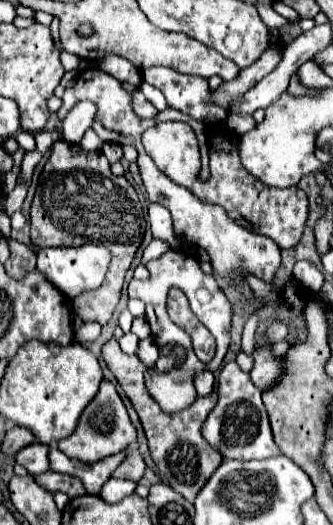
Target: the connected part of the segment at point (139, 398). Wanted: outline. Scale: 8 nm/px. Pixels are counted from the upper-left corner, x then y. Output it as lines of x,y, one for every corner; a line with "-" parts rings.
110,340
102,346
102,358
108,364
108,368
112,370
112,374
118,378
122,390
130,398
134,410
138,412
142,428
148,438
150,456
152,456
154,464
158,466
162,478
166,480
168,486
172,486
178,494
182,494
188,502
192,502
196,498
198,490
206,484
206,480
212,476
212,472
222,462
222,454
218,450
210,448
210,444
202,436
202,424
204,424
206,416
210,414
210,410
216,406
216,392
208,396
208,404
192,404
190,408
186,408
186,412
170,416
170,414
164,414
158,408
158,404
144,390
144,370
146,368
142,366
142,362
136,358
136,355
124,354
120,350
118,342

